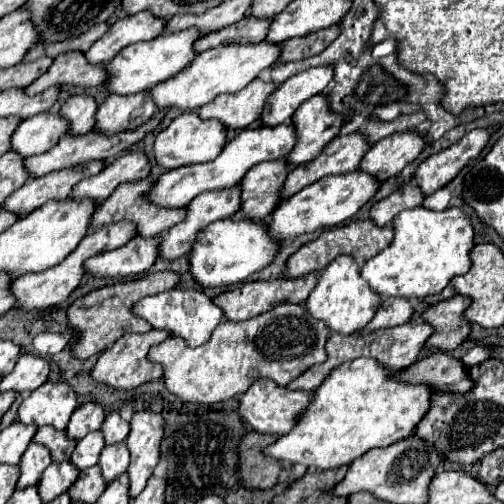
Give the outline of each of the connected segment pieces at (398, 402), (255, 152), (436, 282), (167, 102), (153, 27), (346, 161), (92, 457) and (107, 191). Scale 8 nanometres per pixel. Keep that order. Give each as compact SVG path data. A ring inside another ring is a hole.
M356 358L334 368L320 388L312 390L312 400L294 428L266 446L264 456L272 456L282 464L302 464L308 470L334 470L372 448L404 440L428 412L432 390L394 382L390 374L372 358Z
M278 124L274 128L248 128L242 130L234 140L230 140L224 150L210 162L202 162L202 164L192 164L192 166L182 166L182 168L174 168L168 170L166 174L162 174L150 188L150 192L144 194L144 198L152 204L156 204L158 208L184 208L194 196L198 196L200 192L210 192L210 190L224 190L224 188L232 188L236 186L242 176L256 164L266 162L266 160L276 160L276 158L284 158L292 146L296 142L294 136L294 128L292 124Z
M422 206L404 210L392 220L392 230L394 240L360 268L360 276L382 298L424 298L428 294L438 294L454 276L468 272L468 252L474 246L474 230L470 218L466 218L458 208L448 208L442 212L432 212Z
M260 42L260 44L230 44L206 50L194 58L182 72L150 88L150 96L158 110L176 108L176 110L198 110L204 104L210 104L220 94L232 94L252 82L264 68L270 68L278 58L278 44Z
M140 12L136 16L126 16L110 26L110 30L92 44L86 52L86 60L90 64L106 64L116 56L124 46L136 44L142 40L152 40L160 36L164 30L164 20L154 18L150 12Z
M358 132L334 138L332 142L328 142L328 146L324 146L324 150L320 152L320 156L316 156L316 160L310 160L308 164L300 164L288 174L284 186L278 192L280 198L282 200L290 198L304 186L324 176L346 174L356 170L366 150L368 150L368 144Z
M100 430L90 432L88 436L84 436L84 438L76 444L70 462L72 462L78 470L96 466L96 464L98 464L98 454L102 452L102 448L104 448L104 436L102 436L102 432L100 432Z
M130 152L120 158L116 158L110 166L106 166L100 174L84 178L72 188L74 200L94 200L102 202L106 200L120 184L134 182L140 178L146 178L150 174L150 164L142 152Z

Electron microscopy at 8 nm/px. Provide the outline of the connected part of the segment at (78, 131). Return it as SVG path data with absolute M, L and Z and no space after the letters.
M72 96L68 98L62 108L60 116L68 120L68 134L84 136L94 126L94 114L96 114L96 102L90 96Z

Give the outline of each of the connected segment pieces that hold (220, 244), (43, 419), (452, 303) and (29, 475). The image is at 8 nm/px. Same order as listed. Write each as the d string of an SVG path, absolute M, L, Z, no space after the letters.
M244 218L218 220L198 232L192 250L188 252L190 274L200 288L232 286L268 266L274 260L278 246L280 244L276 240L268 238L264 222L252 222Z
M46 382L42 388L36 388L22 400L16 422L26 426L52 426L56 430L64 430L76 404L76 394L68 384Z
M456 294L422 312L424 322L434 328L434 334L426 340L424 348L450 352L466 340L470 332L470 322L462 316L462 312L468 308L468 302L470 298Z
M30 444L26 448L26 452L22 454L22 460L20 460L20 478L16 482L16 490L22 490L22 488L28 488L28 486L36 486L42 472L52 464L52 458L50 458L50 452L48 448L40 446L40 444Z

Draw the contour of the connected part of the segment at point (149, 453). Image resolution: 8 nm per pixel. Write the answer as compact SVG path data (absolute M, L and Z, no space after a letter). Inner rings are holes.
M136 412L130 420L130 434L124 440L130 448L130 466L128 466L128 478L130 478L130 498L136 498L148 478L152 476L154 466L160 458L160 438L162 438L162 426L164 420L154 412Z

